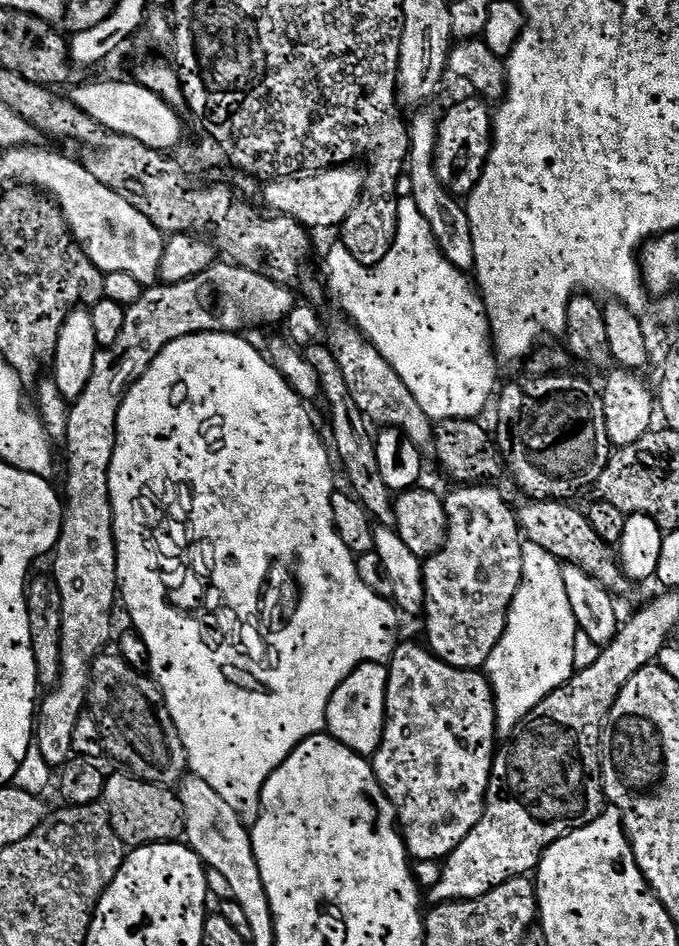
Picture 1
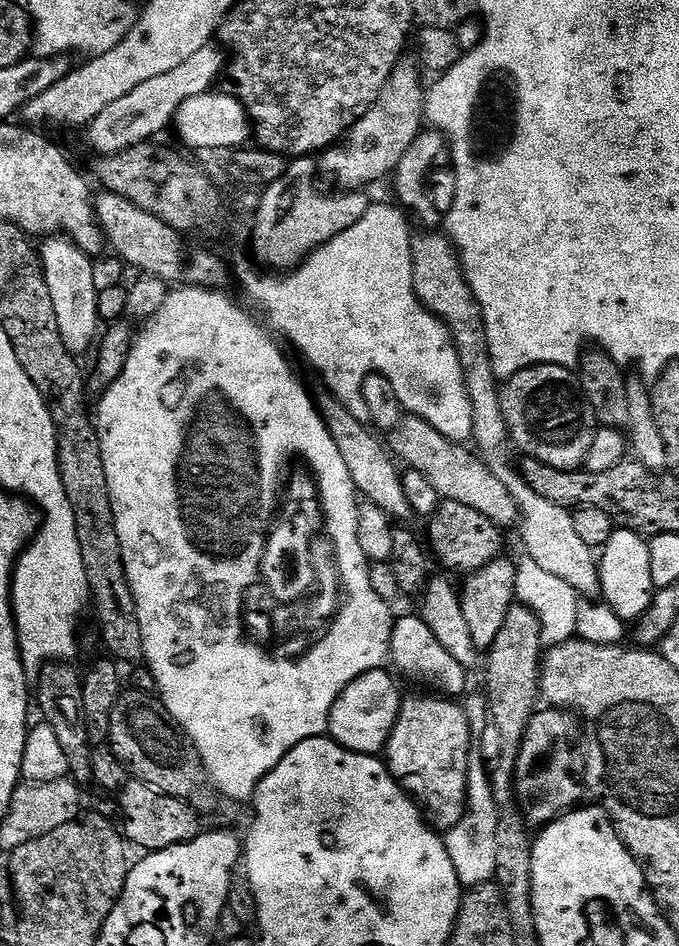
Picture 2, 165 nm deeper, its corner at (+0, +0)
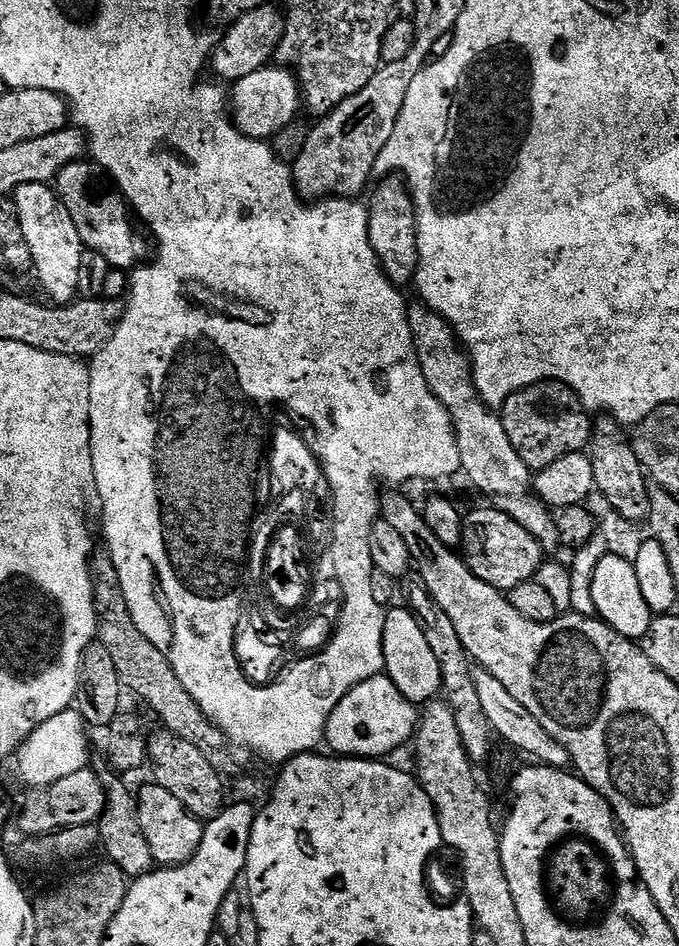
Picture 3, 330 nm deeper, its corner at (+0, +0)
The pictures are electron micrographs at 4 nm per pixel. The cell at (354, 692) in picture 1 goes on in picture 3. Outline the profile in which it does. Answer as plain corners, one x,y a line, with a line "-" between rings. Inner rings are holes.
374,674
368,680
359,681
354,690
334,706
334,710
328,719
326,729
326,744
329,744
333,753
341,756
354,756
357,758
388,758
391,752
396,752
404,743
411,741
416,735
418,727
418,708
412,704
398,690
398,686
387,674

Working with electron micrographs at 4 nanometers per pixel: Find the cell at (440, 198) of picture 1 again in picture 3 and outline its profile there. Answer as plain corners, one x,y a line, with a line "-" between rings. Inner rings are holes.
423,302
409,303
408,321
410,322
410,334
414,338
414,350
418,354
418,362
422,366
422,374
432,388
432,393
443,402
446,410
452,415
452,425
458,438
458,454
463,475
468,475
469,482
478,491
492,496
491,503
495,507
501,508
506,514
510,514
510,518
514,518
514,522
518,522
518,526
526,526
526,530
530,530
530,534
534,534
534,538
538,538
545,553
552,554
555,548
561,547
553,513
532,491
533,469
528,468
526,462
522,462
522,458
518,458
518,450
514,450
514,442
510,442
510,438
506,434
506,426
500,420
500,412
489,408
487,402
478,394
472,377
472,362
468,359
468,353
464,351
456,332
452,329
451,324
446,322
446,318
439,316
433,308

